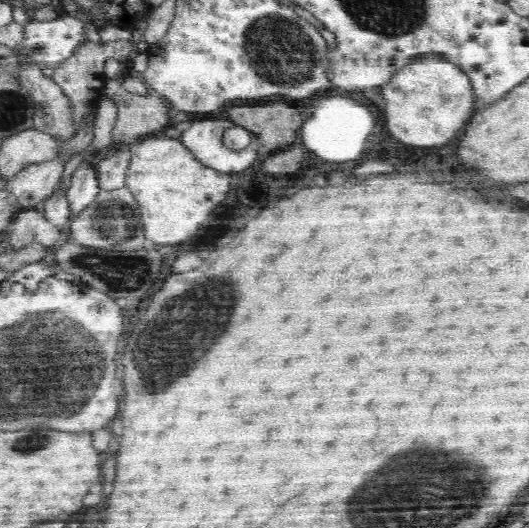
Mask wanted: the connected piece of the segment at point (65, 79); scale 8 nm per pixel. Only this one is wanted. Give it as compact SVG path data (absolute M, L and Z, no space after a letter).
M132 38L128 41L118 40L113 42L106 42L105 44L91 42L90 40L82 41L80 47L74 49L74 53L68 59L57 63L53 67L53 74L51 79L54 80L68 96L70 104L72 104L72 122L76 133L79 127L84 122L90 122L94 127L96 109L100 97L102 97L101 89L107 77L104 74L104 64L108 59L129 60L136 53L136 46L132 44Z

